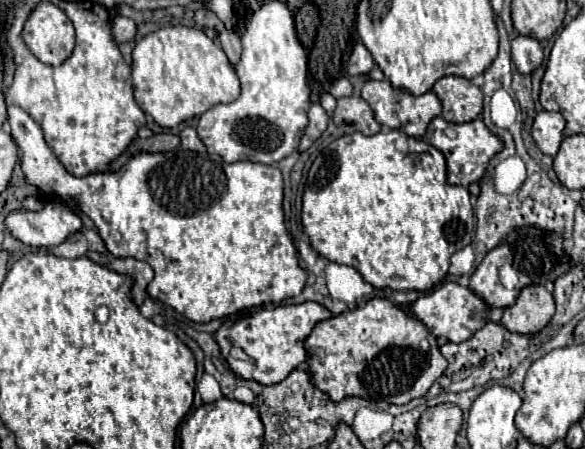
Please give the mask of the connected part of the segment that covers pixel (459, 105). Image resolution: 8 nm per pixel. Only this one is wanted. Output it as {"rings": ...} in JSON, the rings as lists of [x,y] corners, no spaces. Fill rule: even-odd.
{"rings":[[[449,75],[441,77],[433,85],[433,93],[443,103],[443,117],[449,123],[467,123],[481,115],[483,111],[483,93],[465,77]]]}

